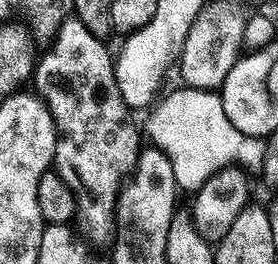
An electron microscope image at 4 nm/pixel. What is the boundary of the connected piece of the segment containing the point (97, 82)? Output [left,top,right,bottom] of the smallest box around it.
[32,17,140,248]

